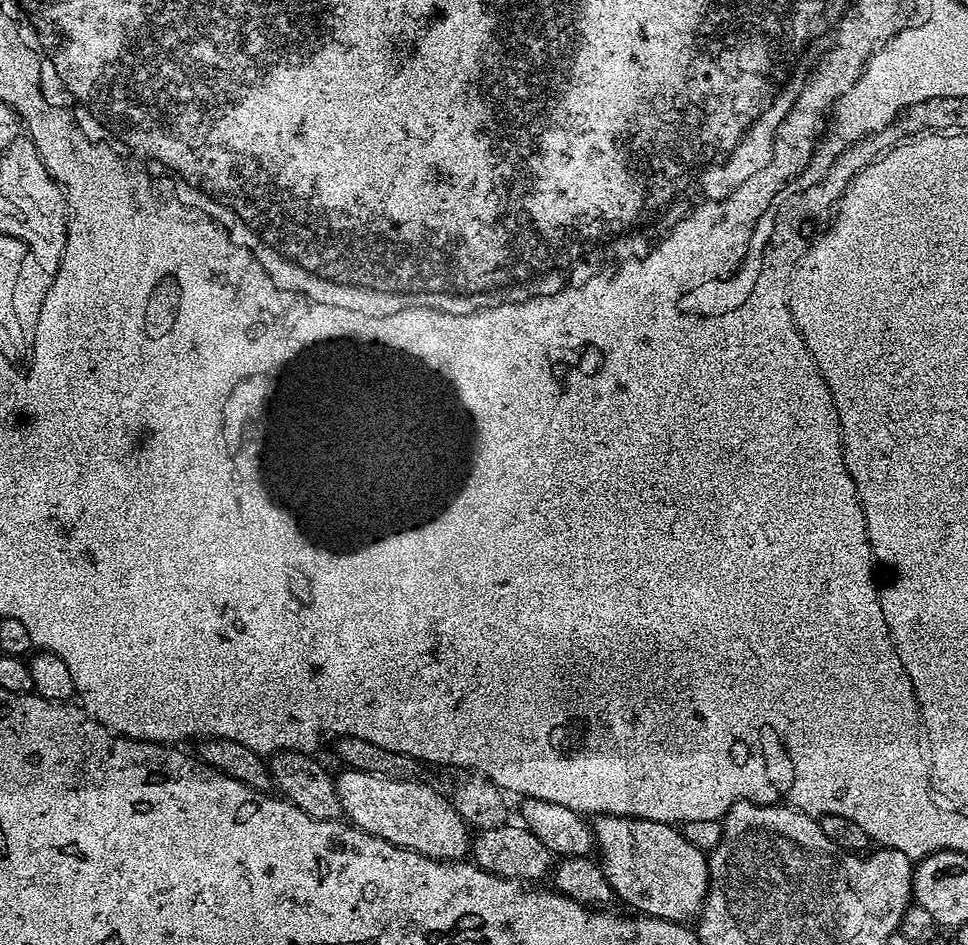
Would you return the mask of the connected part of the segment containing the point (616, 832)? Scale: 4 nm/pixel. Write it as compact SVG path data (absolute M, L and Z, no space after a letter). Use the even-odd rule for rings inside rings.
M607 814L597 815L590 827L595 847L601 852L600 869L619 903L629 904L629 909L639 915L659 920L688 922L699 913L708 893L708 858L698 846L686 842L679 827Z

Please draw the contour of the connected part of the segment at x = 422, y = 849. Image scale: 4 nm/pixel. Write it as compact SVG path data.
M344 770L341 773L341 776L335 777L336 793L341 813L352 827L361 828L366 834L374 834L399 848L408 848L411 852L429 856L431 860L460 862L469 855L470 828L457 814L455 806L445 793L443 796L438 789L431 788L428 784L420 784L419 779L395 780L394 778L382 778L378 774L351 770Z

